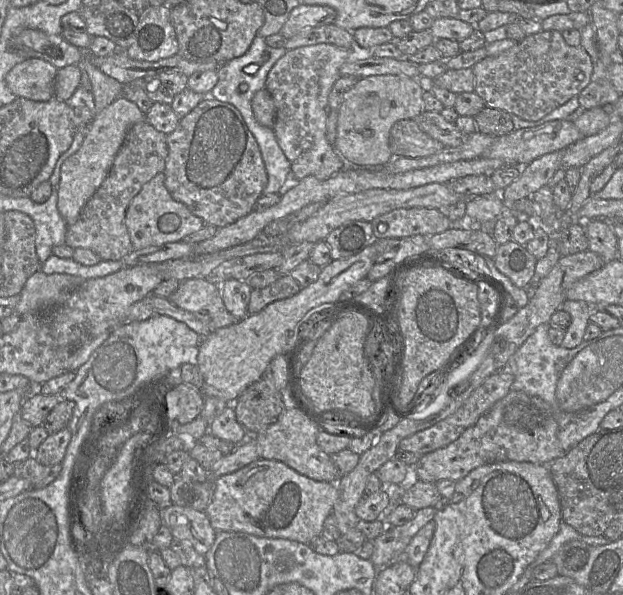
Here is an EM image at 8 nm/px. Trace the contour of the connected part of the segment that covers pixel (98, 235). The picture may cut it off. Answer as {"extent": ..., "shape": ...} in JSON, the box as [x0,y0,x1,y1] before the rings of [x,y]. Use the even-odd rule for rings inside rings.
{"extent":[65,120,168,261],"shape":[[[146,120],[128,130],[102,184],[83,206],[77,221],[67,226],[65,243],[68,246],[87,248],[105,261],[121,260],[133,250],[125,225],[126,210],[142,186],[164,172],[168,155],[166,136]]]}

